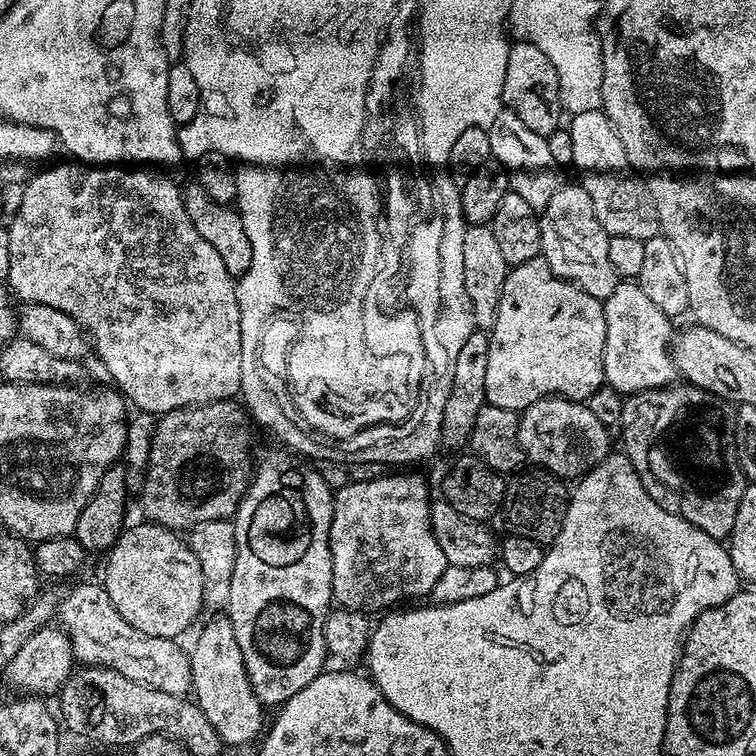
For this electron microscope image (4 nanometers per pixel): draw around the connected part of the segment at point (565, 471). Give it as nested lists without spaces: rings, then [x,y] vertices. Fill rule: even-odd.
[[[546,396],[524,409],[519,417],[518,442],[525,457],[533,465],[547,468],[558,477],[579,478],[592,465],[609,455],[609,425],[598,422],[598,418],[590,414],[587,403],[568,400],[564,396]]]

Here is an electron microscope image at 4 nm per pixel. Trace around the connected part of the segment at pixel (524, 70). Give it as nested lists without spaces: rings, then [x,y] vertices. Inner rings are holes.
[[[517,39],[508,49],[506,62],[506,82],[502,86],[503,103],[525,126],[530,126],[534,134],[547,138],[555,128],[561,127],[562,109],[560,107],[560,83],[554,70],[554,62],[538,50],[528,40]],[[516,43],[516,44],[515,44]]]

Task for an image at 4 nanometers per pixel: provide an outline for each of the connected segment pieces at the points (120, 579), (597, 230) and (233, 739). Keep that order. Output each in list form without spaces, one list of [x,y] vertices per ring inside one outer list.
[[[143,523],[121,532],[115,546],[108,549],[102,583],[115,609],[134,629],[154,638],[176,640],[195,622],[204,604],[202,566],[191,546],[183,544],[173,529]]]
[[[561,183],[539,217],[540,251],[553,276],[561,276],[563,280],[578,285],[594,298],[608,300],[622,277],[616,272],[614,263],[610,262],[608,231],[602,222],[598,222],[594,202],[590,202],[590,194],[586,194],[583,183]]]
[[[220,614],[213,620],[205,622],[204,629],[196,636],[196,645],[190,648],[189,666],[192,671],[191,695],[202,713],[206,714],[210,725],[214,726],[214,730],[218,732],[223,743],[230,746],[230,744],[248,744],[252,739],[255,741],[265,727],[264,712],[266,712],[266,708],[260,703],[250,686],[250,678],[246,674],[246,666],[242,662],[242,650],[238,650],[238,638],[234,638],[234,626],[228,615]]]

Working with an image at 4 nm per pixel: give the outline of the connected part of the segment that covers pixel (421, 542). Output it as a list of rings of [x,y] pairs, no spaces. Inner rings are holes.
[[[404,470],[401,476],[381,474],[372,480],[363,480],[335,489],[332,501],[332,525],[330,526],[330,554],[332,555],[332,594],[335,603],[342,608],[372,614],[375,608],[388,610],[399,600],[412,600],[415,596],[427,597],[434,582],[438,582],[442,570],[449,566],[442,546],[434,538],[430,526],[430,495],[428,484],[412,470]]]

